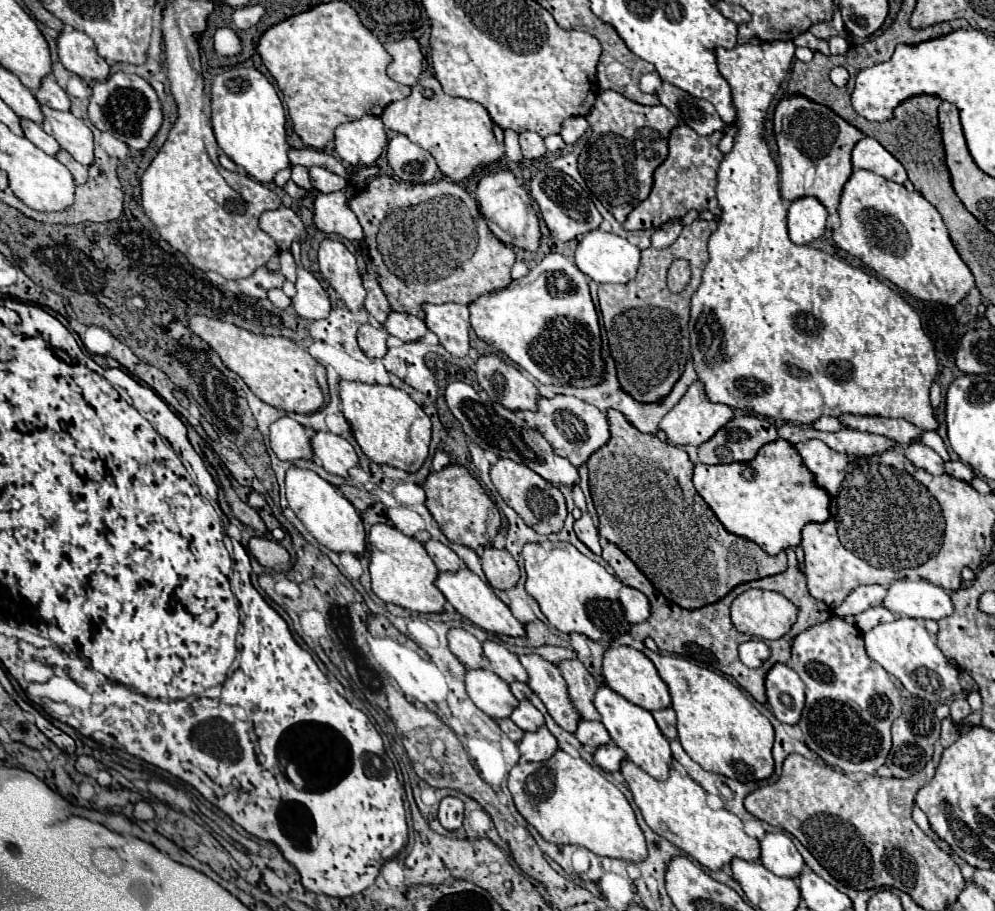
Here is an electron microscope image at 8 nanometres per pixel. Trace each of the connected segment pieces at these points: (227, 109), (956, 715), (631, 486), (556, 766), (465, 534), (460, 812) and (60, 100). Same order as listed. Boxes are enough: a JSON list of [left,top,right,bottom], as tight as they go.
[[210,67,290,183],[950,699,970,723],[588,409,786,609],[508,749,648,863],[422,465,500,549],[438,797,464,831],[34,75,70,111]]

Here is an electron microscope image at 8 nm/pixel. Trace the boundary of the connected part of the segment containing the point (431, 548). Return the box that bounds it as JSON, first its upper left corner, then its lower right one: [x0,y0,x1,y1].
[422,539,464,571]

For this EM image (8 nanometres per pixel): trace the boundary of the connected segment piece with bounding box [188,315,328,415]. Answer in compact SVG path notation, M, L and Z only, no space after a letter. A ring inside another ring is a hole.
M192 315L188 319L188 329L202 341L206 341L210 349L218 353L222 363L230 371L240 375L242 381L250 387L250 391L268 405L274 405L276 409L288 413L294 411L308 415L328 403L326 385L320 385L326 383L326 369L308 351L294 345L294 341L286 337L256 335L236 327L234 323L226 323L222 319L212 319L204 315ZM316 379L320 383L316 383Z

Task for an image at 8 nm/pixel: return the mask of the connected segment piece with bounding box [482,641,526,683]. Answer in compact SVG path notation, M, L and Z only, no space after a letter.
M484 641L482 649L484 649L486 659L490 661L492 671L500 679L504 679L506 683L512 683L512 681L526 683L526 671L522 669L518 657L514 653L510 653L504 645L494 643L494 641Z

